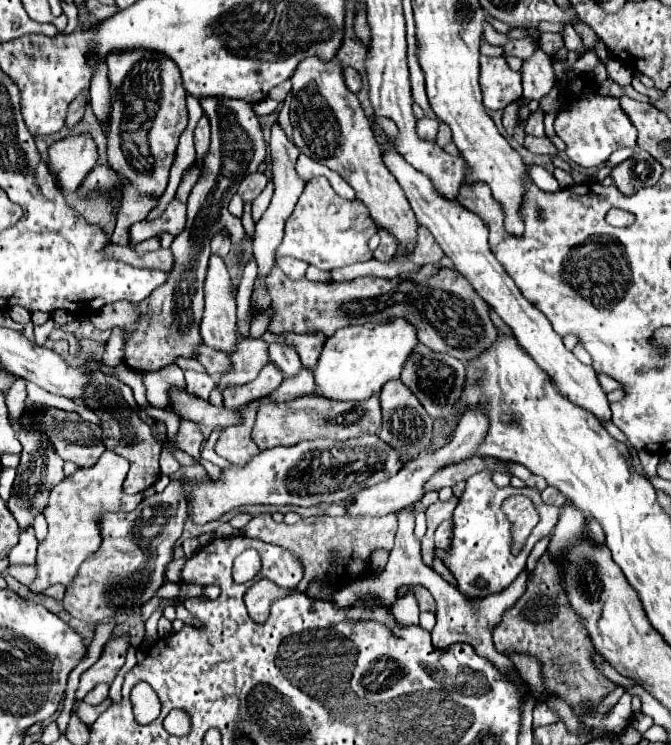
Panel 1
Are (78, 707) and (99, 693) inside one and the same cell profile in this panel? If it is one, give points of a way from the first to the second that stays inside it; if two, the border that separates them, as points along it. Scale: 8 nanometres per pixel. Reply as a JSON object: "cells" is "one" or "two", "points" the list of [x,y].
{"cells":"two","points":[[83,701],[86,702],[88,705],[98,706],[108,697]]}

